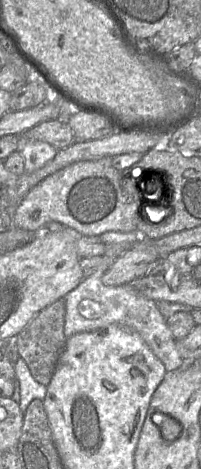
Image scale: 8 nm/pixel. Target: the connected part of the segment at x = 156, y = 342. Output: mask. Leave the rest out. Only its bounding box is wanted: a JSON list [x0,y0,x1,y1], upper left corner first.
[64,230,185,372]

